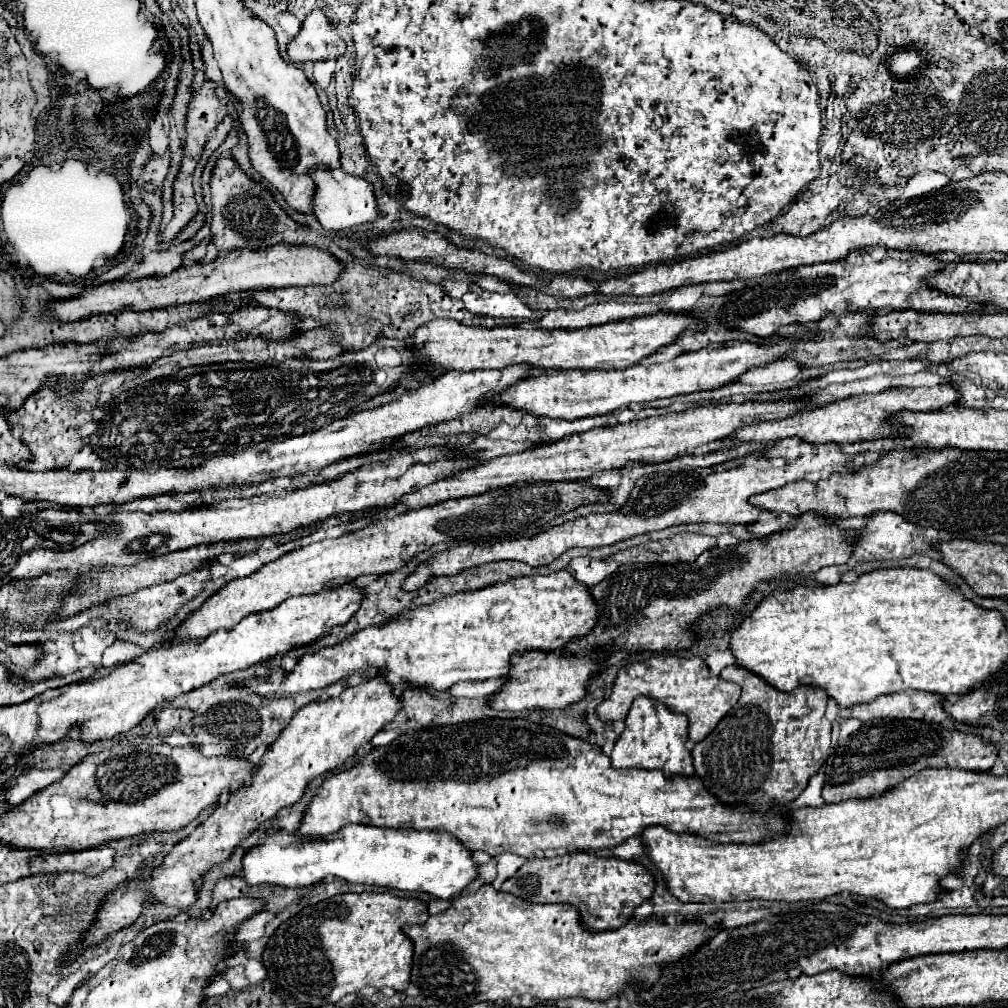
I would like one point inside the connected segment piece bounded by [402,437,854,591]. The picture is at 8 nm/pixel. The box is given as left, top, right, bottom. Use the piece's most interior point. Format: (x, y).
(719, 494)

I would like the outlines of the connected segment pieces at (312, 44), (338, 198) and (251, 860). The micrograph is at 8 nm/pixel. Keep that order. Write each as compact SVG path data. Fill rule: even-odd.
M318 9L304 19L300 33L288 43L286 51L292 63L304 63L338 59L344 49L344 39L336 33L330 19Z
M326 169L326 171L314 171L310 173L314 177L316 185L316 197L314 197L314 215L320 221L320 225L326 231L340 231L340 229L350 229L358 223L374 221L378 217L378 207L374 199L372 185L356 175L348 175L342 169Z
M346 825L324 839L276 831L244 855L244 871L240 877L244 877L248 885L268 883L282 887L302 887L326 877L338 877L350 883L410 893L420 891L438 899L450 899L458 897L478 877L478 863L472 859L472 851L446 831Z

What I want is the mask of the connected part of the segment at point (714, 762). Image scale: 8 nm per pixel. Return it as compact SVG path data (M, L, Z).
M736 665L726 667L720 677L738 683L742 695L716 729L692 747L694 777L698 777L706 791L710 791L722 805L748 805L752 811L768 811L792 803L826 761L830 749L830 721L824 717L828 695L818 687L798 687L790 693L782 693L770 687L762 677Z

